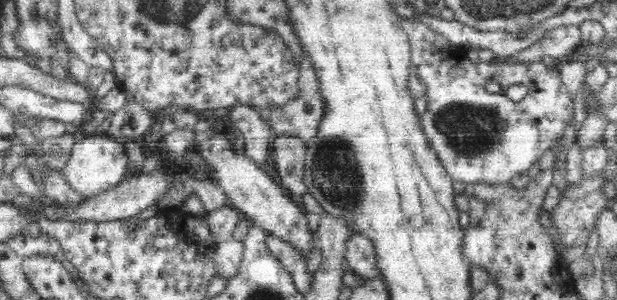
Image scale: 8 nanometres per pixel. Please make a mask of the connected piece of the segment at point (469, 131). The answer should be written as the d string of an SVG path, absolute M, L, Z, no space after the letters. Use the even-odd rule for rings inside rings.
M401 18L401 24L411 46L411 71L416 73L426 86L427 106L421 116L424 134L428 136L432 149L450 178L467 184L494 185L509 182L512 177L527 172L548 149L557 145L557 139L574 119L572 98L560 77L558 67L548 68L543 61L525 65L515 61L494 63L481 59L481 63L476 64L472 59L468 59L468 49L460 45L454 46L446 36L428 28L420 20ZM492 75L501 75L506 79L502 92L488 93L484 89L484 81ZM511 82L528 87L527 94L518 102L510 100L505 94Z

